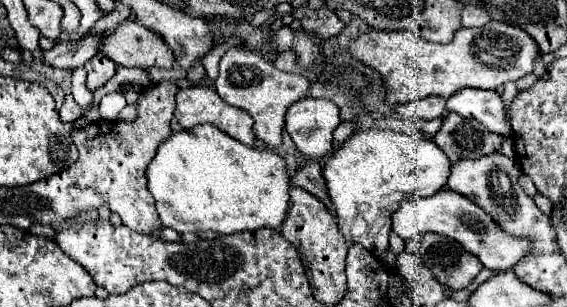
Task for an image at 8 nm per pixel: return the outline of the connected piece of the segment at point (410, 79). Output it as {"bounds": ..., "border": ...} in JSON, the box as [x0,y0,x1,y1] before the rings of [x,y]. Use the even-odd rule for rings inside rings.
{"bounds":[348,20,538,104],"border":[[[492,20],[482,28],[460,28],[448,44],[428,42],[408,30],[370,30],[350,42],[348,52],[354,60],[374,68],[382,76],[386,104],[402,104],[432,94],[448,100],[462,88],[496,90],[508,80],[516,82],[532,72],[538,48],[522,28]]]}

